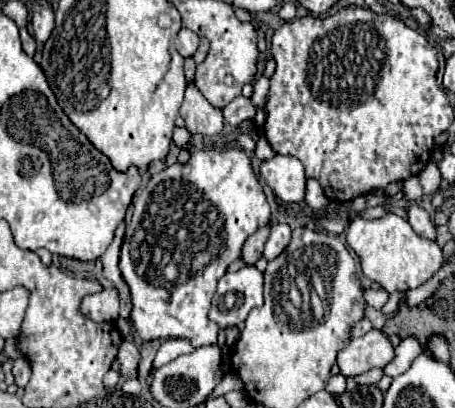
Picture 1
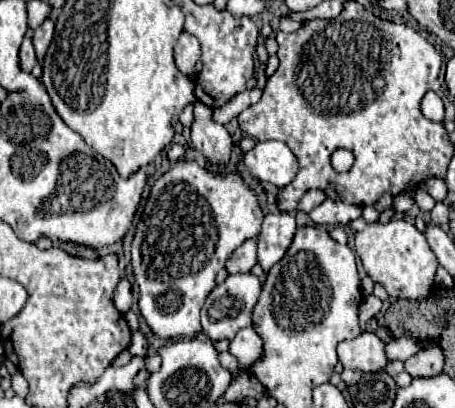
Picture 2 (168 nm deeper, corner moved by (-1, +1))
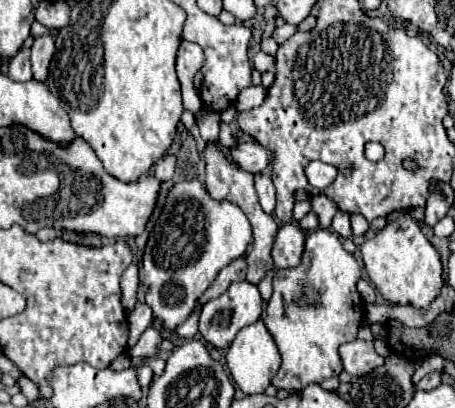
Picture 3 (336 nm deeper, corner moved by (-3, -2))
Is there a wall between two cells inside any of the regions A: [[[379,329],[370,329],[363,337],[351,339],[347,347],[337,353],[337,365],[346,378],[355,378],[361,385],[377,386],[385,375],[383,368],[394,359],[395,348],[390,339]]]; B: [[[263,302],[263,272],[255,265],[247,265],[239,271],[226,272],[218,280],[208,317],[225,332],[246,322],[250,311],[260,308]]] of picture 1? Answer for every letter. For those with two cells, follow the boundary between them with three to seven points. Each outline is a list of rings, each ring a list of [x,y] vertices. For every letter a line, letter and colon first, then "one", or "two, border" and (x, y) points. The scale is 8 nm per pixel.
A: two, border (382, 368), (370, 368), (354, 377)
B: one

